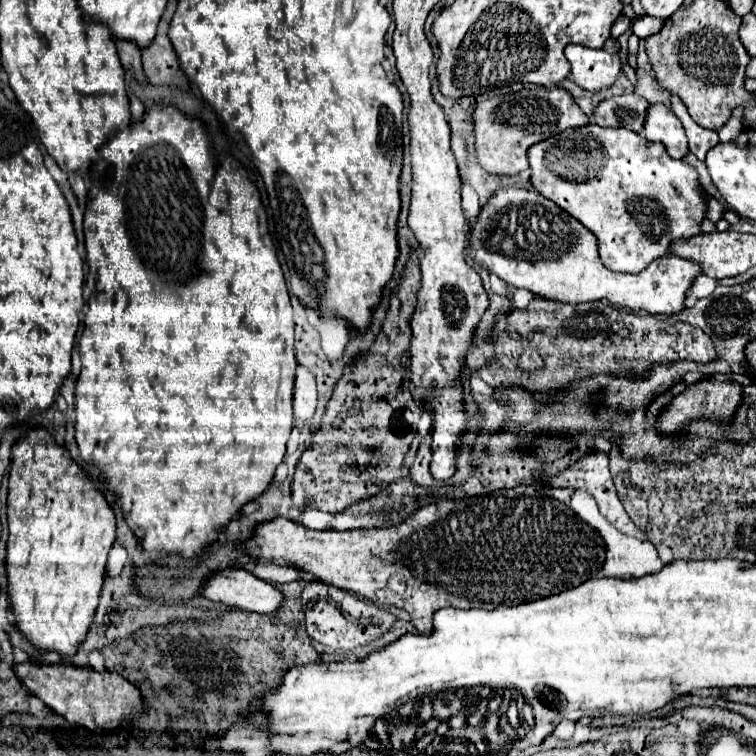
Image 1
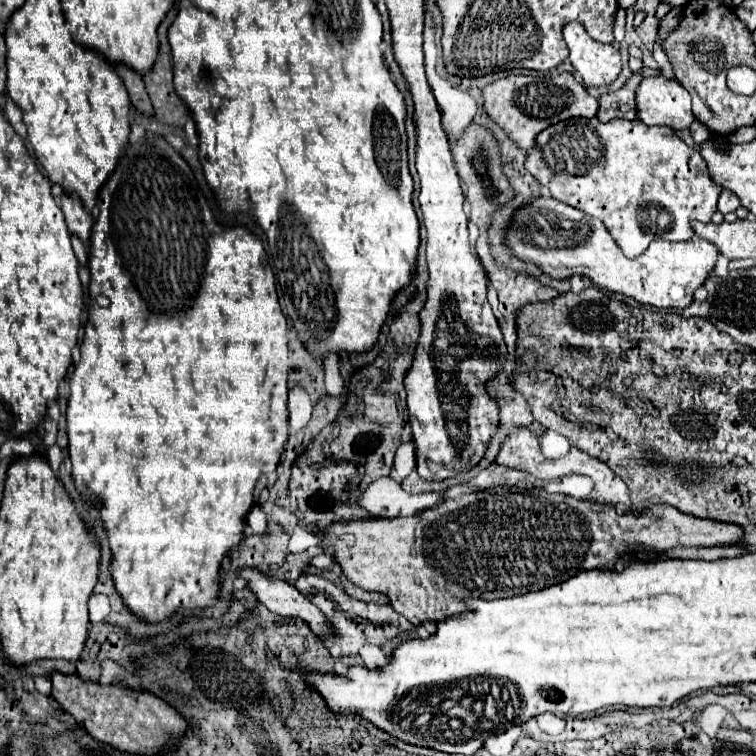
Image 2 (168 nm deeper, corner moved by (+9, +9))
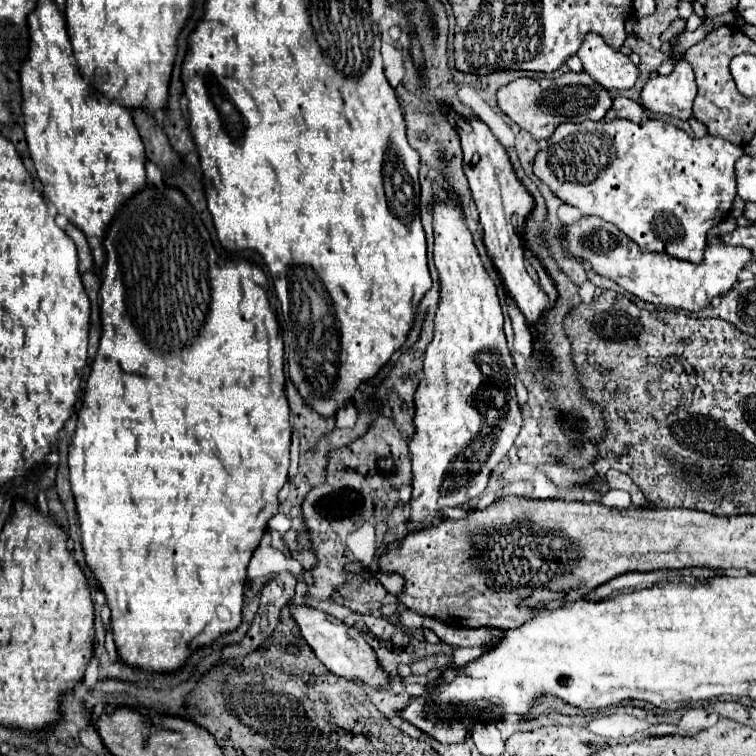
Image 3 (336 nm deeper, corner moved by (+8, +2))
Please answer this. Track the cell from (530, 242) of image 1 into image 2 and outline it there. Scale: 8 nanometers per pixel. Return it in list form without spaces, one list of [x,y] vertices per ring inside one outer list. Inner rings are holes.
[[[533,197],[521,209],[515,211],[505,231],[505,247],[513,257],[541,267],[541,271],[551,279],[565,281],[565,279],[571,279],[573,275],[581,275],[581,277],[587,277],[593,285],[597,285],[603,291],[621,293],[621,295],[633,297],[643,305],[651,305],[657,309],[685,309],[693,301],[693,291],[703,285],[703,281],[707,279],[709,271],[715,267],[715,261],[719,257],[717,249],[709,241],[693,237],[683,243],[653,241],[645,249],[645,253],[641,253],[635,259],[627,259],[621,253],[621,249],[615,245],[615,241],[611,241],[611,235],[607,233],[607,229],[599,219],[551,197]]]

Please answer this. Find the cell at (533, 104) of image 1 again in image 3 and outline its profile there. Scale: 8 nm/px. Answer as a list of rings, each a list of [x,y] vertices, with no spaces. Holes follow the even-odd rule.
[[[566,72],[558,78],[518,78],[510,84],[506,84],[504,88],[498,90],[498,106],[504,114],[508,114],[520,128],[528,130],[534,140],[542,140],[542,138],[550,138],[552,132],[556,130],[556,126],[564,124],[564,122],[584,122],[584,120],[602,120],[608,112],[608,108],[612,106],[612,94],[608,90],[604,90],[604,86],[596,84],[588,72]]]

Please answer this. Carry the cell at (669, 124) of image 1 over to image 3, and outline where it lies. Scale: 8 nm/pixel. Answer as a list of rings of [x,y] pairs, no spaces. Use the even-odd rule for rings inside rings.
[[[688,60],[674,64],[668,76],[654,76],[642,88],[644,108],[654,114],[688,120],[692,116],[692,102],[696,96],[696,80]]]

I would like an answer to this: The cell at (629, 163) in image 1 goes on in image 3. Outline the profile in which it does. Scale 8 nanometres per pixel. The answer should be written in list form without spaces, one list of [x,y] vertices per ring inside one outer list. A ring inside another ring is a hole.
[[[630,120],[566,122],[556,128],[548,144],[538,152],[534,174],[548,184],[562,202],[576,206],[582,214],[616,224],[642,252],[666,252],[674,258],[700,264],[704,260],[708,230],[726,218],[736,198],[734,164],[742,154],[742,146],[720,140],[720,136],[690,138],[682,128],[662,120],[646,120],[640,124]]]

